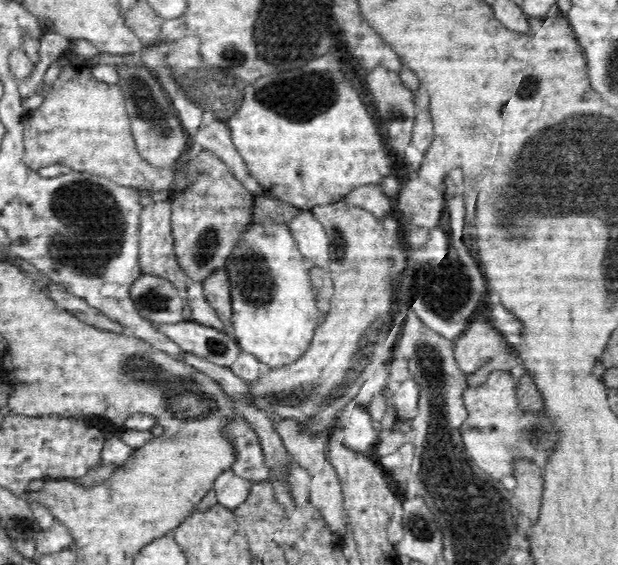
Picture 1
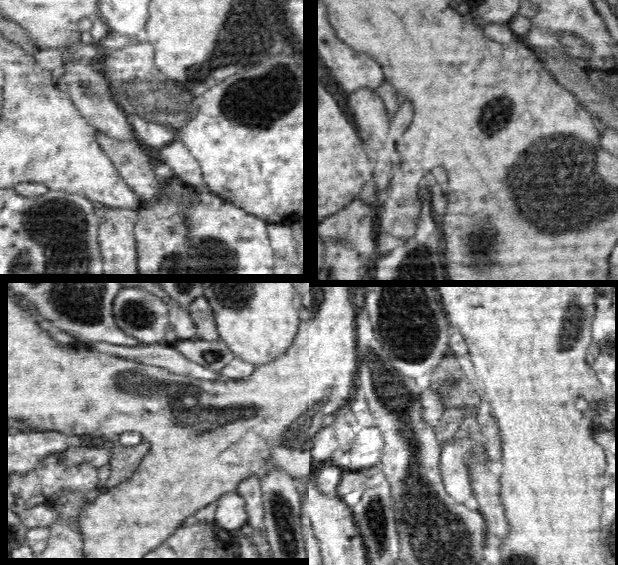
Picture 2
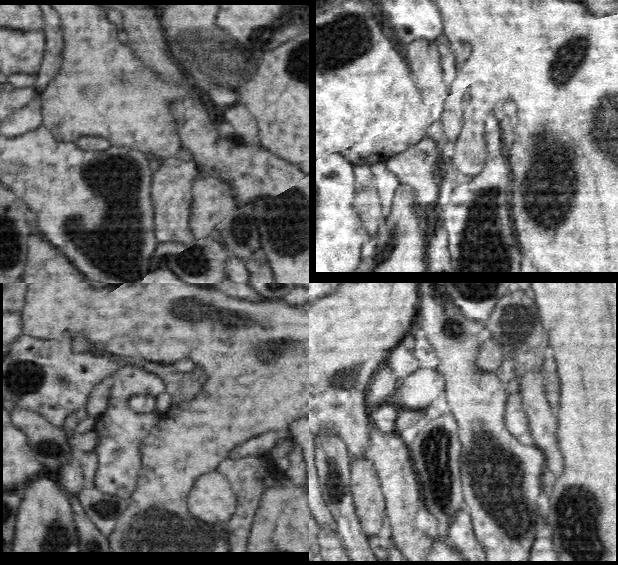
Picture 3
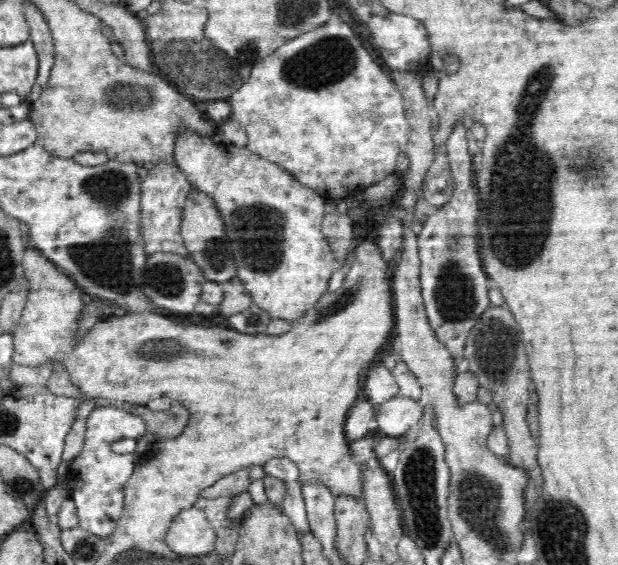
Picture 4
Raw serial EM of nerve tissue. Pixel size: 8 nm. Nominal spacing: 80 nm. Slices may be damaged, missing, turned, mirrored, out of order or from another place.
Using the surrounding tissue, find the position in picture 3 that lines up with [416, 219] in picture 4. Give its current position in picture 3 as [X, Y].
[446, 187]

